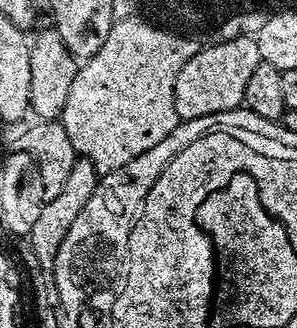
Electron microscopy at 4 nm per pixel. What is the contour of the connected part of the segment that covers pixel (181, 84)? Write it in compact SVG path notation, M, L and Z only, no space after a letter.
M240 36L230 39L229 42L205 44L189 62L185 63L174 82L174 108L179 120L202 119L202 115L218 115L222 111L241 108L244 105L246 85L260 63L260 52L255 36Z

